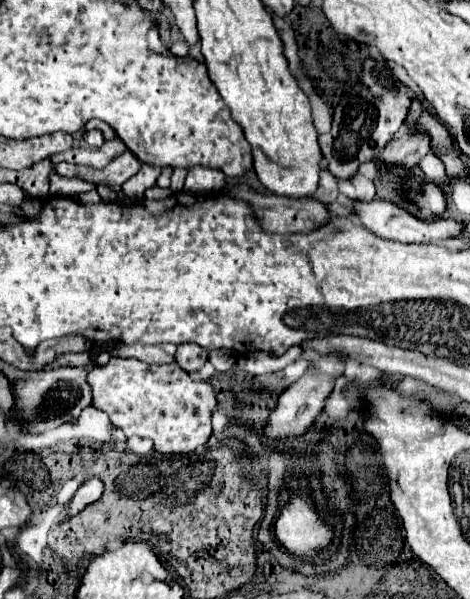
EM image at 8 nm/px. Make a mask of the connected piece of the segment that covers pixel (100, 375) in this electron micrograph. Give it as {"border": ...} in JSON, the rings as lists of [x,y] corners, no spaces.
{"border":[[[112,357],[106,365],[94,365],[88,373],[88,385],[92,387],[92,405],[104,413],[108,413],[110,423],[124,431],[126,439],[140,437],[140,439],[152,439],[154,451],[164,455],[184,455],[192,453],[198,445],[204,445],[212,435],[210,415],[216,407],[214,389],[206,381],[192,379],[186,371],[182,371],[176,363],[170,365],[148,365],[138,359],[124,359],[124,357]]]}

